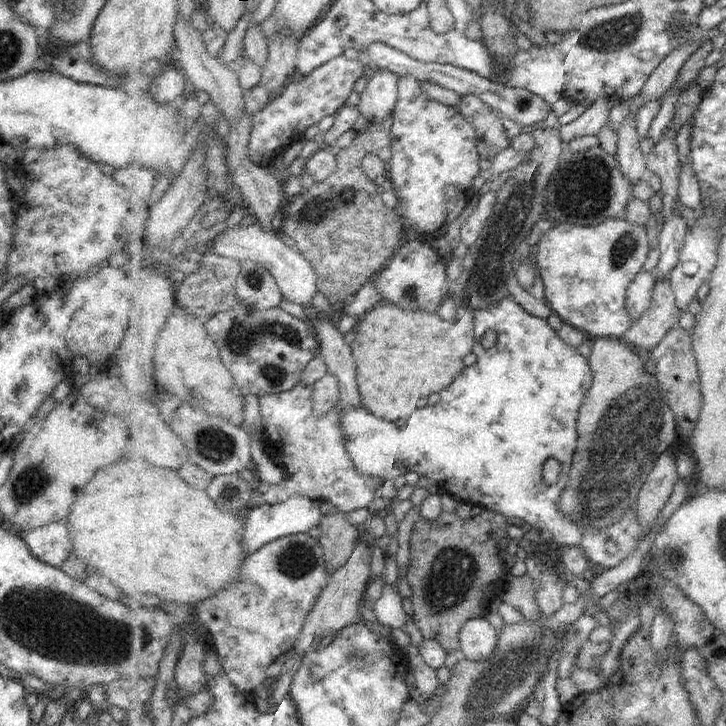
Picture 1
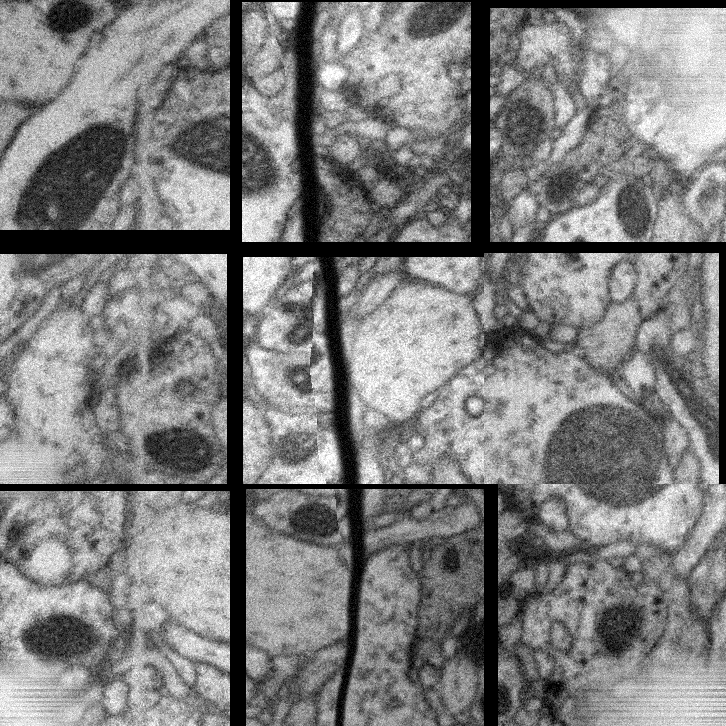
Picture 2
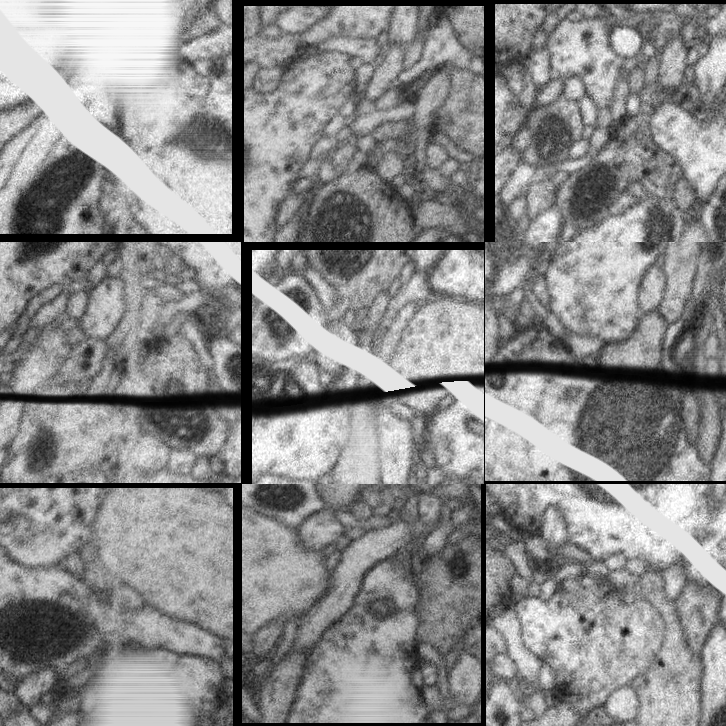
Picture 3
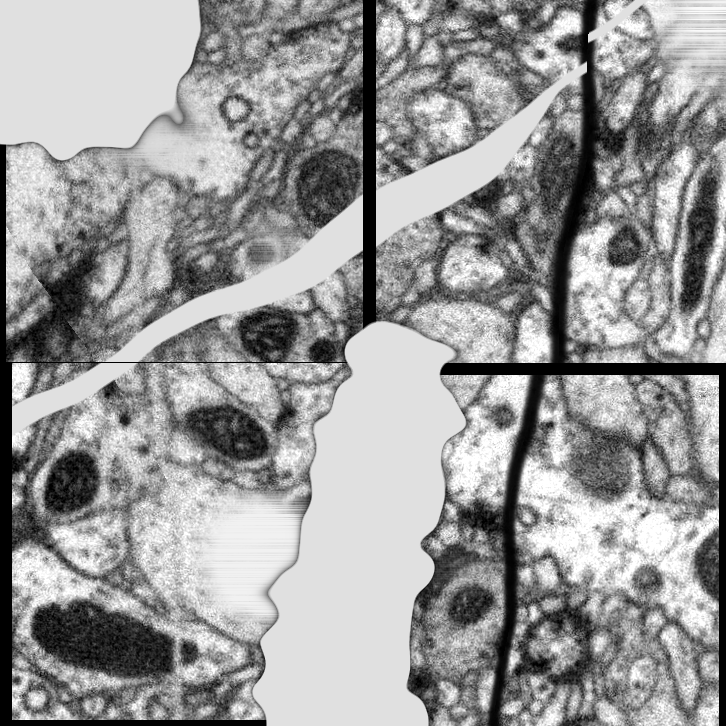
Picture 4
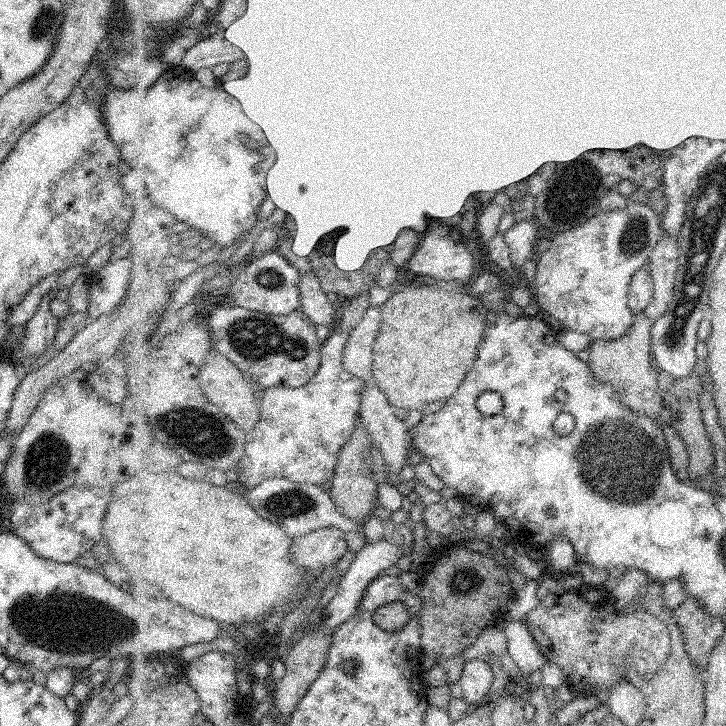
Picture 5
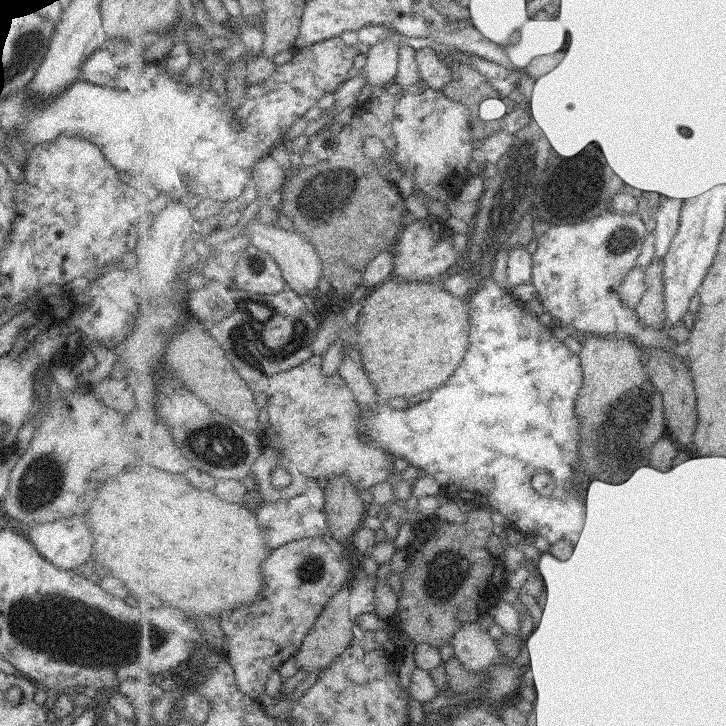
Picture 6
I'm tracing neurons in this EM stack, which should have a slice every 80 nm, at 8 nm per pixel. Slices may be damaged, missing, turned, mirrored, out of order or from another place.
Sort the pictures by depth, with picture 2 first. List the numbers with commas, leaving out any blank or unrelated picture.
2, 3, 5, 4, 6, 1

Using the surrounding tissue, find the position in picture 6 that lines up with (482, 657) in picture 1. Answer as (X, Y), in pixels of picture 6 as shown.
(474, 656)

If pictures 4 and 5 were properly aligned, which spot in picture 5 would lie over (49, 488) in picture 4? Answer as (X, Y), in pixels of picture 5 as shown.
(20, 473)

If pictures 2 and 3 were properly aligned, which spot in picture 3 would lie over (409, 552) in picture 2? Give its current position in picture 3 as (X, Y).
(417, 551)

